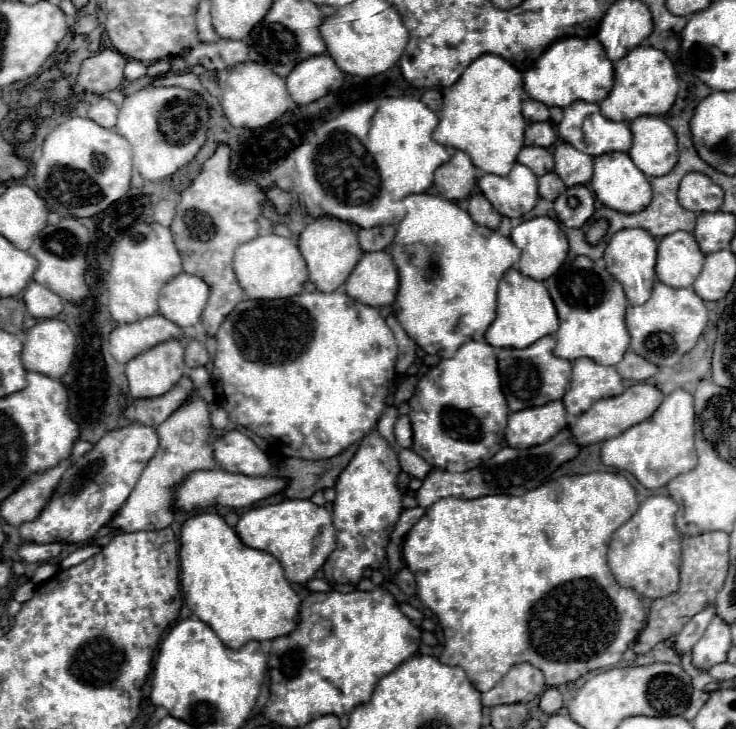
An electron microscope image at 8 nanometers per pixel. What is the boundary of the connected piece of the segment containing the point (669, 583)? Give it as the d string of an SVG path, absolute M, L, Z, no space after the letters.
M650 496L638 512L614 532L608 550L608 564L622 586L652 600L676 592L680 580L680 534L674 524L676 510L678 504L672 496Z

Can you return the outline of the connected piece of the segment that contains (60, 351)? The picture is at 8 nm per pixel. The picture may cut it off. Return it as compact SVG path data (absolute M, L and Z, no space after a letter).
M58 318L38 320L24 336L22 362L30 372L50 378L62 378L74 356L76 336L66 322Z

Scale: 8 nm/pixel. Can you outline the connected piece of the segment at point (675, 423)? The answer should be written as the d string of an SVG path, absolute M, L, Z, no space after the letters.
M678 388L666 394L658 410L640 424L630 426L616 438L602 442L602 462L606 466L626 470L646 488L666 486L672 478L690 472L696 466L694 450L694 398L690 392Z

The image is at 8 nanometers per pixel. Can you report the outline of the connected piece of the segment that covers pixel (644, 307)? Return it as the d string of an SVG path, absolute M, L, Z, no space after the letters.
M658 276L650 300L640 306L630 306L626 312L626 326L632 338L630 348L646 360L652 360L656 366L674 366L680 362L680 356L684 356L684 352L688 352L704 332L706 322L708 308L692 288L666 286Z

